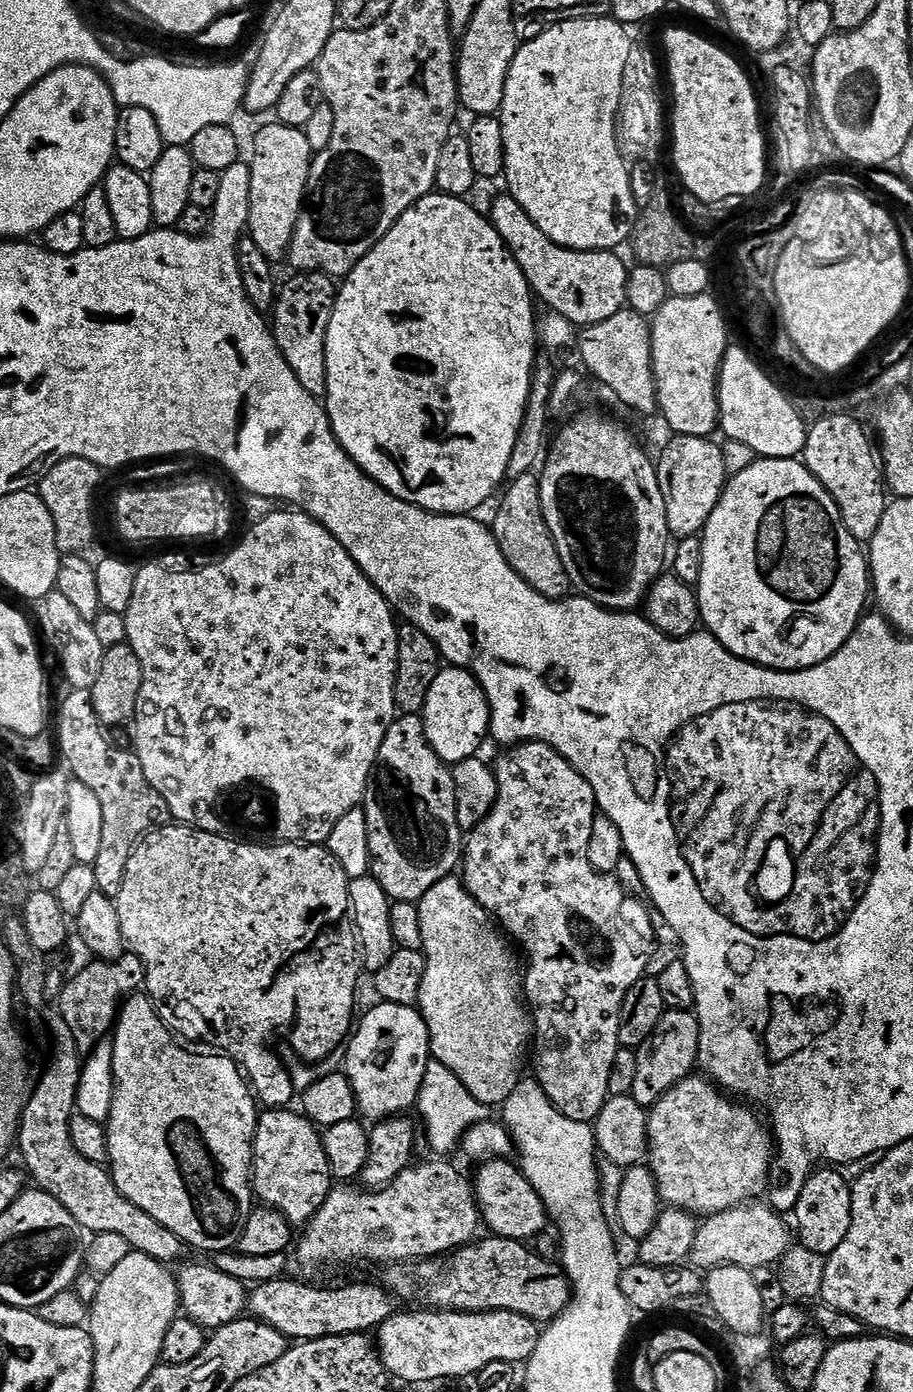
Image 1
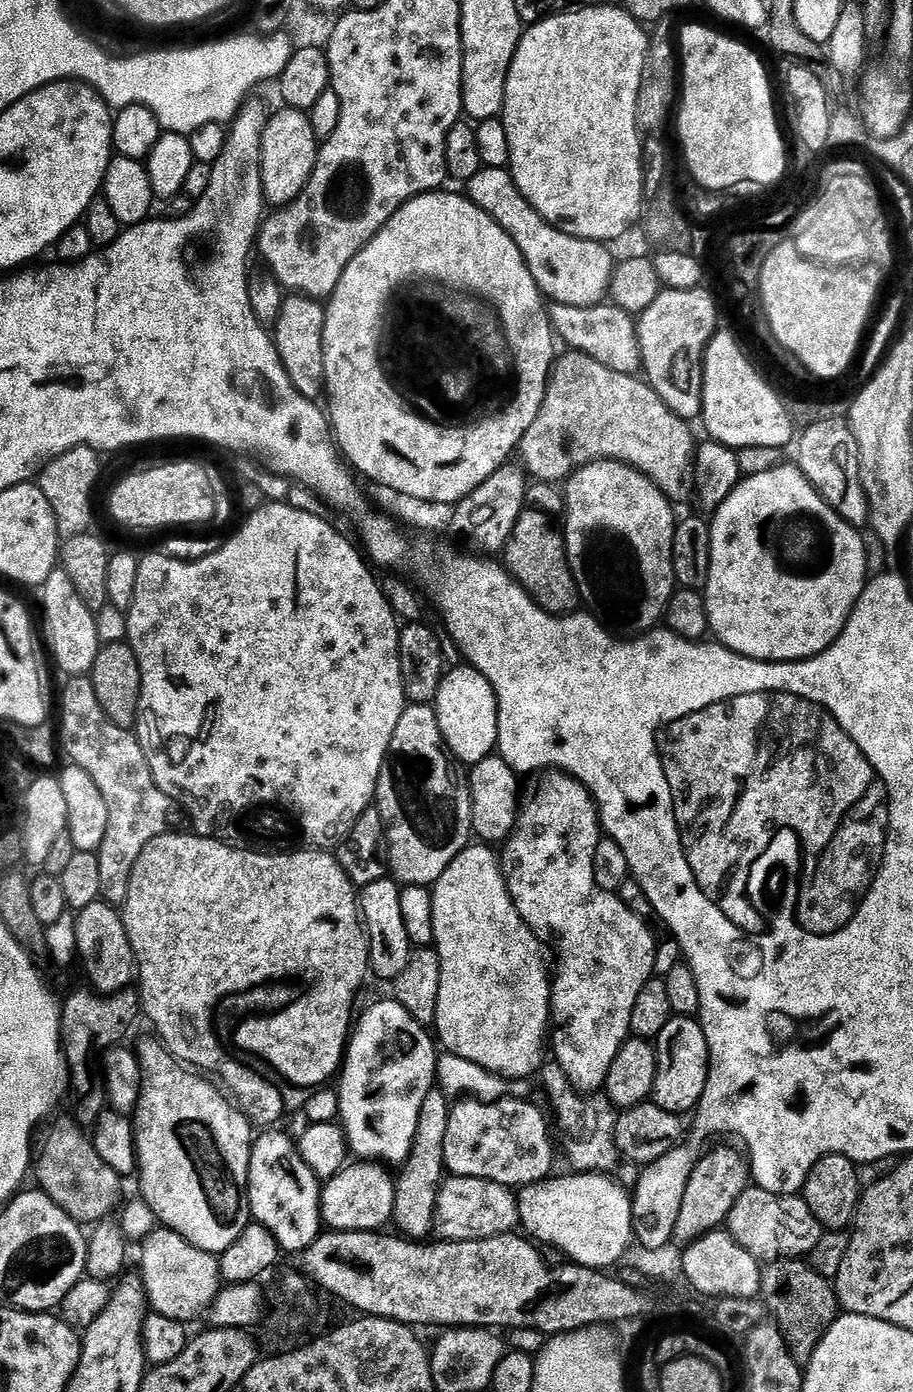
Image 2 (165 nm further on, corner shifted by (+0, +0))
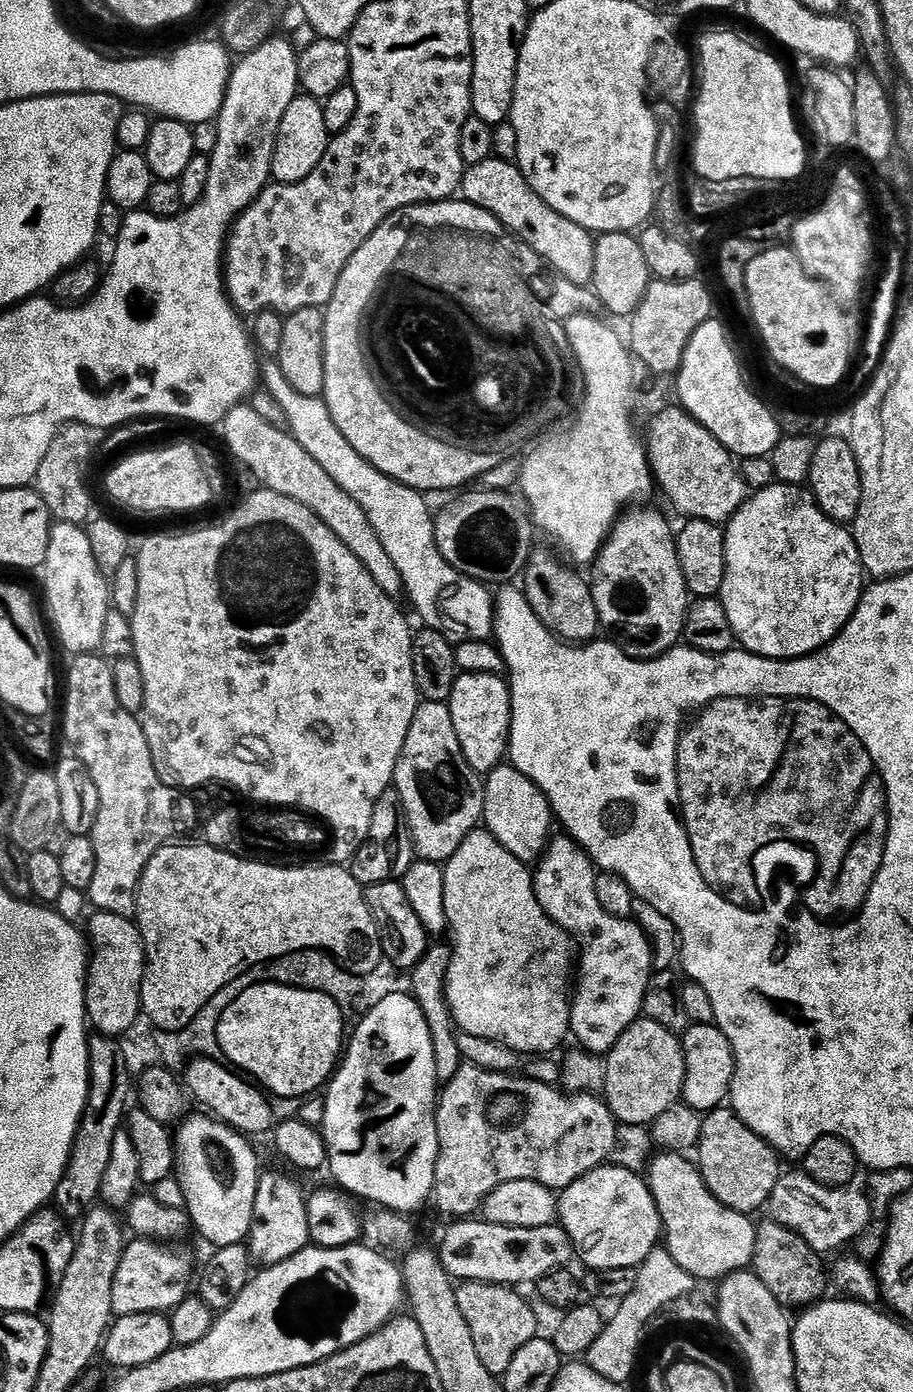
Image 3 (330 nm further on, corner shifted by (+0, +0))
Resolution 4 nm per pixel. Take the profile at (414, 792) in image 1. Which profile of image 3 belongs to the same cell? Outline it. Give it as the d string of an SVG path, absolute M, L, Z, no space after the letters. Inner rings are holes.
M424 700L416 707L414 722L410 722L410 730L406 734L406 742L402 746L402 754L398 758L398 766L394 777L394 791L400 795L400 807L404 809L404 820L409 836L412 837L412 847L415 855L422 860L433 862L447 862L456 853L469 833L477 831L484 815L484 780L468 765L462 754L462 746L458 742L458 733L454 731L454 718L450 718L450 710L443 700Z

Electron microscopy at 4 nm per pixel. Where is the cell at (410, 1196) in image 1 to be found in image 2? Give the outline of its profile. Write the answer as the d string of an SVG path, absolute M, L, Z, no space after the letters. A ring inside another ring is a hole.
M465 1176L445 1179L437 1194L435 1235L441 1241L446 1241L481 1240L511 1233L520 1223L517 1199L517 1193L513 1189L489 1180Z

